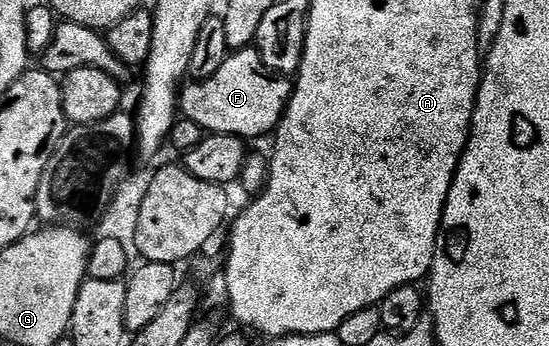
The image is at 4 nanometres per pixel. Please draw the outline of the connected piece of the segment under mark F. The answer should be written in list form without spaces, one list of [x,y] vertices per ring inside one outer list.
[[[254,48],[228,53],[225,64],[221,64],[214,78],[195,80],[190,84],[184,85],[181,90],[179,108],[182,117],[193,120],[193,124],[200,126],[207,134],[232,134],[244,140],[259,138],[267,133],[270,135],[278,127],[287,105],[291,102],[293,89],[292,79],[268,68],[261,60],[258,50]]]

